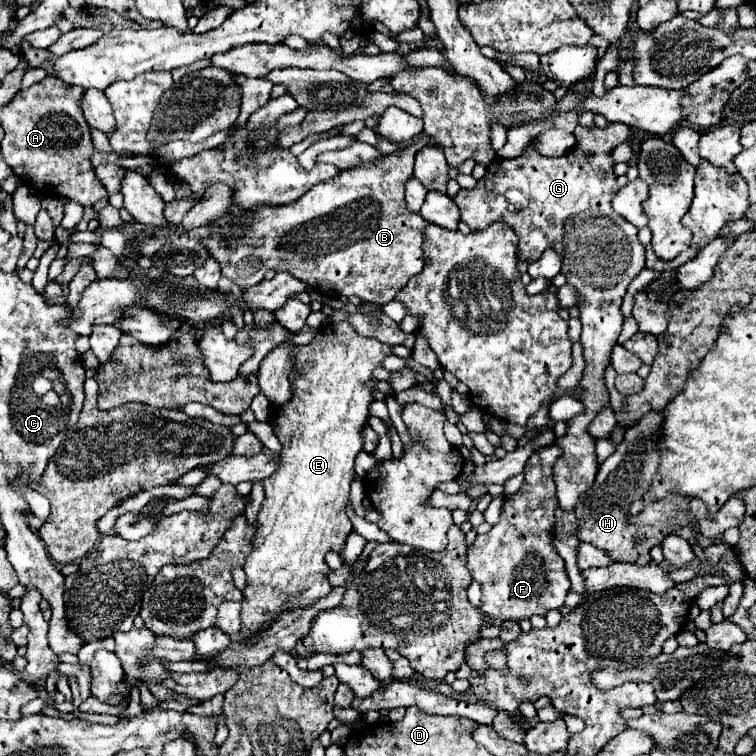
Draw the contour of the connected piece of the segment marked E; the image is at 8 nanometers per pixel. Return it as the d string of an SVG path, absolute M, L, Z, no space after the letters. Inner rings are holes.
M344 320L344 322L338 322L334 324L334 328L320 328L316 338L308 344L308 346L294 346L292 348L292 364L294 364L294 370L292 370L292 376L290 376L290 384L292 384L292 400L290 404L286 404L284 408L280 408L274 416L274 434L278 436L278 440L282 442L282 452L280 452L280 472L276 472L276 476L268 476L268 480L262 482L264 486L264 492L266 492L266 498L260 506L260 512L258 512L258 520L256 520L256 540L254 540L254 550L250 552L250 556L246 558L246 564L244 564L244 572L246 572L246 588L242 590L244 594L244 602L242 602L242 628L240 628L240 634L244 638L246 644L254 644L260 640L260 632L264 626L272 624L278 614L282 614L284 610L290 610L290 608L304 608L304 606L310 606L314 604L316 600L324 598L332 586L328 584L328 566L324 562L324 556L326 552L336 552L340 554L344 550L344 544L346 544L346 536L352 532L352 522L346 518L344 514L344 506L348 502L348 496L350 496L350 482L354 478L354 458L356 454L362 450L362 428L368 420L368 406L372 402L372 390L368 386L364 386L366 380L372 380L372 370L378 368L382 364L382 358L390 354L390 346L388 344L382 344L378 340L370 340L370 338L362 338L358 334L354 334L354 328Z

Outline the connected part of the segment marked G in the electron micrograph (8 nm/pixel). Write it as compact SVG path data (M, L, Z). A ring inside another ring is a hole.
M608 124L608 128L604 128L604 130L600 130L600 128L586 130L586 128L578 126L578 128L576 128L576 146L559 158L542 156L542 154L534 148L536 138L530 138L530 144L524 148L524 152L522 152L518 158L499 158L496 156L495 160L488 166L484 178L478 180L478 184L476 184L472 190L464 190L464 188L462 188L462 190L456 194L456 198L454 198L456 206L460 208L462 222L468 224L472 230L484 230L484 228L488 228L488 224L492 224L492 222L504 222L504 224L508 224L508 226L518 234L518 260L530 264L530 262L538 260L538 258L542 256L542 252L548 250L548 248L560 252L560 256L562 256L562 274L566 276L568 284L572 284L574 288L578 288L580 296L584 298L584 304L580 306L580 322L582 322L580 344L582 344L582 348L584 348L586 368L584 368L582 380L580 380L578 386L574 388L574 394L578 394L578 400L584 404L584 410L566 422L566 426L568 426L566 434L564 434L562 438L556 438L556 442L554 442L556 446L560 446L560 448L564 450L564 452L562 452L562 458L556 462L556 468L554 468L554 480L556 480L556 488L558 488L556 496L558 496L558 502L560 502L560 508L562 508L562 510L574 510L574 506L576 506L580 494L586 492L586 490L594 484L594 476L596 476L596 470L598 470L598 462L596 462L596 452L594 452L594 438L588 434L588 424L594 420L594 416L596 416L600 410L604 410L606 406L610 406L610 396L608 396L608 388L606 388L606 382L604 382L604 370L606 370L608 364L610 364L610 352L612 352L612 348L616 346L616 340L618 340L620 330L622 330L622 322L624 322L624 316L622 316L622 312L620 312L622 298L624 298L624 294L626 294L630 282L632 282L632 280L638 276L638 272L644 268L644 246L642 246L642 244L638 242L638 238L636 238L636 232L638 232L638 230L636 230L628 220L624 220L620 214L616 214L616 212L612 210L612 196L614 196L614 194L618 192L618 188L620 188L618 182L616 182L616 174L614 174L612 150L614 150L620 142L624 142L628 136L630 136L630 126L628 126L628 124Z

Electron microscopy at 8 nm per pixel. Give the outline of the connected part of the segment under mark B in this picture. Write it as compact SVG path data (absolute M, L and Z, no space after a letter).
M424 136L420 140L414 140L412 144L406 144L400 152L388 154L384 160L376 160L376 164L364 164L360 168L348 168L344 172L338 172L332 180L316 184L312 190L308 190L300 200L296 200L296 204L280 208L264 204L264 208L252 208L252 212L226 210L222 218L212 220L210 224L230 230L242 226L242 230L232 236L206 236L202 238L202 244L220 264L222 276L230 278L242 290L260 284L268 270L282 270L292 272L292 276L304 280L304 284L328 296L358 296L362 302L376 302L382 306L394 300L394 296L406 286L406 282L416 276L424 266L422 240L426 222L420 214L408 212L404 202L404 184L412 178L416 152L432 144L436 142Z

